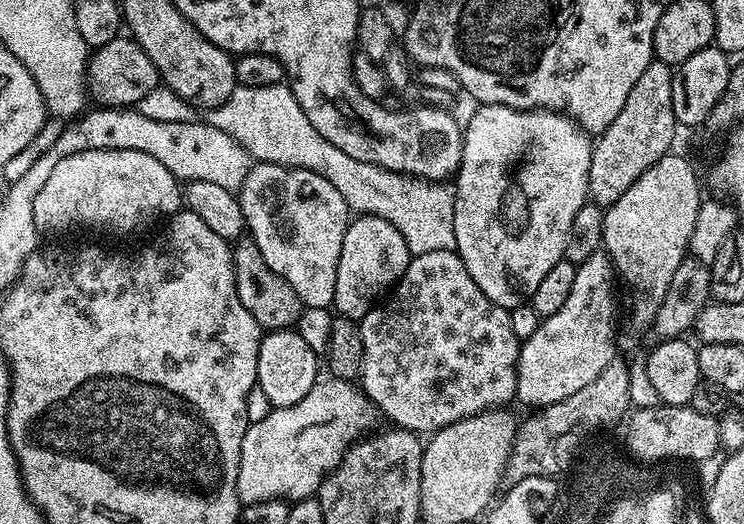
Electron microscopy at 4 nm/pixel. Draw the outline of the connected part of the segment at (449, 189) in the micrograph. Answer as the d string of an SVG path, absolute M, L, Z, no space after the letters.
M287 83L278 86L237 86L228 101L207 113L206 120L218 130L222 130L222 134L230 134L230 138L234 138L234 142L238 142L248 151L248 155L252 157L253 161L310 170L314 174L326 178L326 182L330 182L330 186L334 186L334 190L338 190L338 194L342 194L346 206L353 213L386 218L386 222L390 222L390 226L394 226L394 230L398 230L398 234L402 234L402 238L406 238L413 256L431 254L434 250L450 252L455 249L454 198L456 190L451 183L419 180L417 176L391 172L373 164L358 162L354 158L350 158L350 154L342 154L342 150L338 150L338 146L326 142L326 138L322 138L322 134L318 134L318 130L314 130L314 126L310 126L310 118L306 118L302 106L294 98L291 87Z

